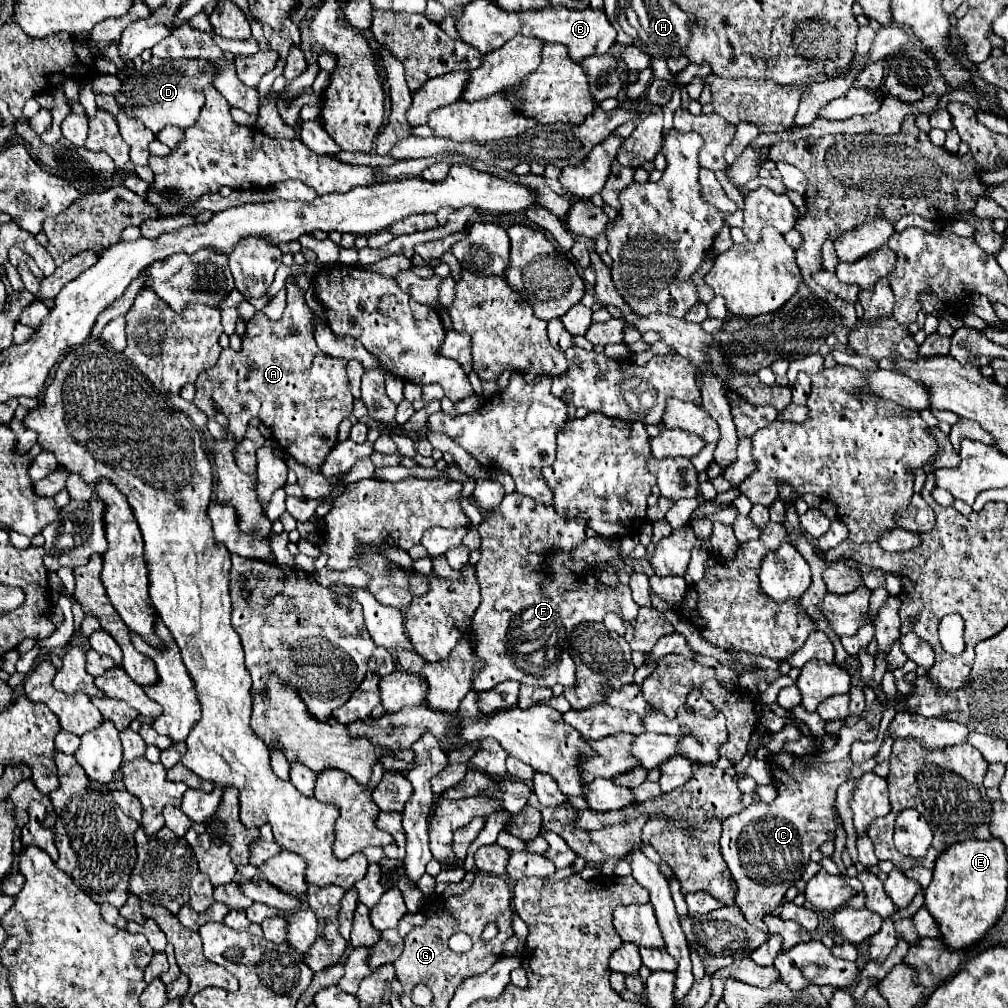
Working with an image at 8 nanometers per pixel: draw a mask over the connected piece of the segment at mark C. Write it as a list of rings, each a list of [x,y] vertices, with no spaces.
[[[776,753],[770,759],[774,787],[778,797],[772,803],[754,801],[744,811],[722,821],[720,851],[728,871],[736,883],[734,903],[750,925],[766,931],[764,917],[774,913],[784,899],[784,893],[802,879],[810,853],[824,841],[836,839],[836,789],[848,781],[852,771],[850,759],[806,767],[802,758],[790,753]]]

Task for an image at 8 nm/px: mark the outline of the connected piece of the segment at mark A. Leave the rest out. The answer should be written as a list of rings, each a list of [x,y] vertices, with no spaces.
[[[294,275],[286,279],[286,293],[288,301],[282,319],[272,321],[256,311],[246,325],[242,349],[224,349],[218,363],[196,379],[194,405],[208,415],[212,437],[224,437],[222,427],[214,421],[214,409],[228,415],[228,429],[236,441],[244,439],[252,417],[260,419],[288,455],[318,473],[338,441],[340,421],[352,413],[354,397],[346,375],[346,359],[334,359],[316,345],[314,315]]]

